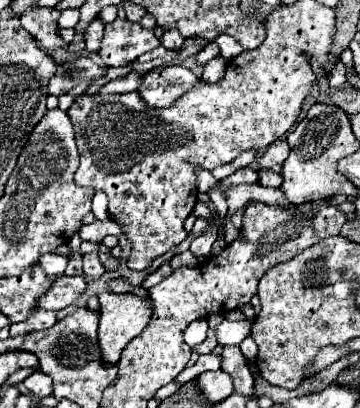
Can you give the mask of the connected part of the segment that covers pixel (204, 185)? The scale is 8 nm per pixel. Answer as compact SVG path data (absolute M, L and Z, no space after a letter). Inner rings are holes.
M199 171L197 185L199 185L199 191L201 191L201 193L207 193L211 187L217 185L217 181L215 181L215 177L213 177L209 171Z

